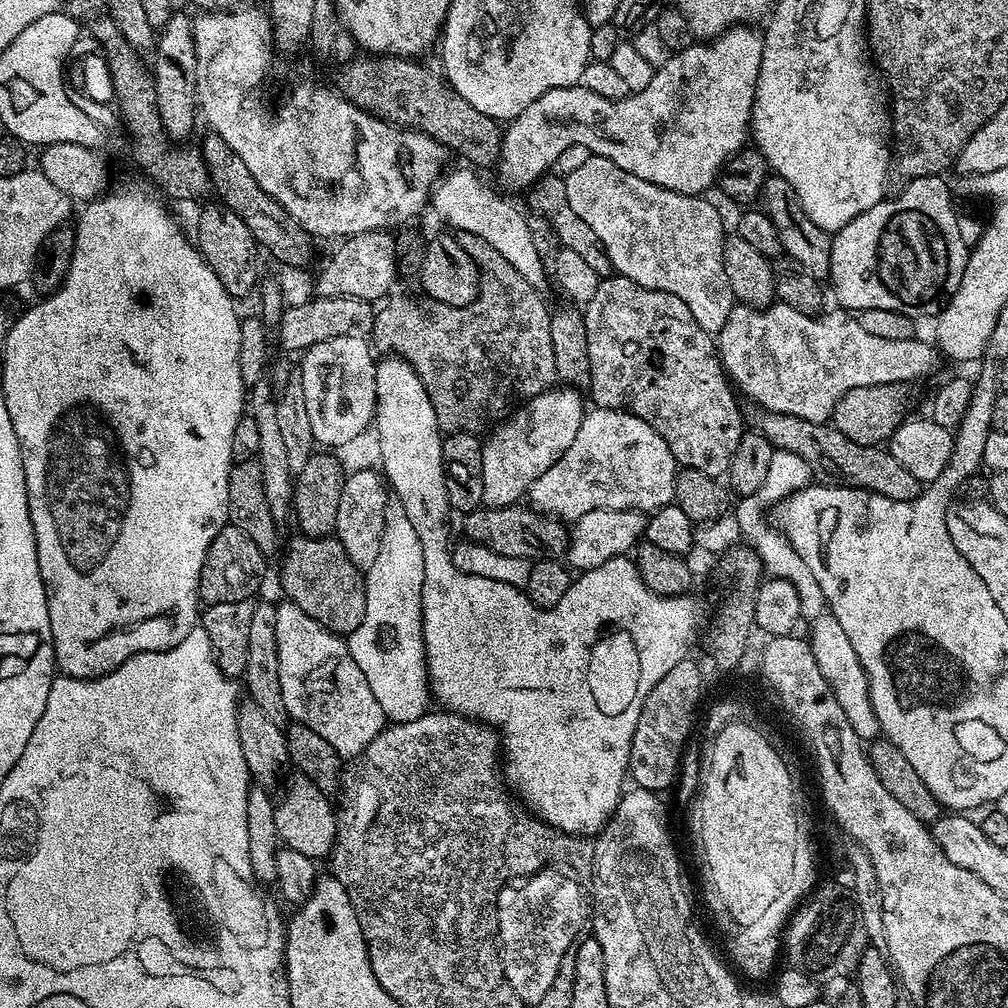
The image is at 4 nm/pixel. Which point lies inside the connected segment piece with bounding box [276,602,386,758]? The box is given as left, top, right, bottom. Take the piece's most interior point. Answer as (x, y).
(321, 684)

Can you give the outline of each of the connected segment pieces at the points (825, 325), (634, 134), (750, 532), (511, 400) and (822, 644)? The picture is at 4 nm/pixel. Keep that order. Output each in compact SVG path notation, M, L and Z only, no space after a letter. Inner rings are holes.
M773 302L763 310L737 303L730 310L730 318L726 318L726 326L722 326L718 333L718 355L731 383L741 393L744 391L763 411L823 424L831 421L834 406L838 406L838 398L842 398L842 394L851 388L913 382L912 380L920 380L935 370L938 352L931 343L928 345L921 338L906 342L877 338L875 334L858 326L855 315L844 310L835 311L807 316L779 302Z
M737 26L729 28L728 31L723 32L720 36L709 39L707 42L693 42L688 48L683 48L680 52L671 53L664 67L653 71L650 78L650 86L646 86L646 90L633 92L626 97L622 97L620 100L607 100L604 97L600 97L598 93L592 93L591 90L583 86L550 90L546 94L542 94L544 108L536 108L536 140L528 140L528 148L500 148L500 159L495 165L494 172L500 175L502 187L527 190L557 163L559 156L567 147L584 146L589 149L591 155L606 158L610 162L614 162L614 166L626 170L654 186L662 186L666 190L674 190L687 196L698 196L707 193L707 188L711 184L713 187L717 183L721 168L741 148L745 147L746 141L749 139L750 125L752 123L752 107L756 101L756 83L758 82L758 74L762 66L763 49L764 37L759 31L755 32L752 26Z
M775 449L776 460L770 458L770 471L767 472L768 484L762 482L753 496L739 497L740 510L738 517L740 520L742 537L750 547L757 552L763 564L763 571L769 577L778 580L789 580L791 584L798 590L800 601L804 604L804 612L808 614L816 614L825 607L824 595L822 594L822 586L818 586L818 582L814 579L814 574L810 574L810 566L806 566L806 562L802 562L802 557L794 550L792 543L785 538L783 531L771 528L764 522L764 510L768 507L779 505L776 496L780 496L780 488L784 488L784 492L792 495L788 488L792 488L792 480L788 480L788 476L784 476L784 464L792 464L792 456L788 456L790 450Z
M456 232L455 237L458 246L462 246L478 266L480 289L474 302L461 308L432 302L427 305L429 308L423 308L412 300L389 299L385 308L375 309L370 340L377 353L400 357L411 366L414 374L418 374L434 406L441 433L480 434L513 406L533 400L557 383L554 342L550 338L552 312L544 305L538 289L530 286L530 282L526 282L526 278L522 278L522 274L518 274L518 270L514 270L514 266L510 266L494 246L490 246L490 242L482 242L478 234L465 232Z
M816 614L811 620L810 643L814 658L818 662L818 670L822 670L826 682L834 690L834 698L838 698L846 718L850 718L850 726L854 726L854 734L858 734L862 742L875 741L882 732L880 723L870 702L866 670L862 662L858 662L858 654L854 654L854 646L850 646L850 638L846 638L846 630L842 630L842 626L838 626L838 622L830 614Z

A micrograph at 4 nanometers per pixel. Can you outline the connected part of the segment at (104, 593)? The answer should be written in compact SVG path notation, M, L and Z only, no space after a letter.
M120 188L117 192L109 191L99 198L83 205L84 213L80 221L74 224L76 241L74 242L74 254L70 258L70 270L62 282L62 286L51 294L45 295L41 304L33 306L29 312L24 312L20 317L11 321L7 336L3 337L4 344L4 384L2 390L6 394L6 410L10 410L10 422L14 422L14 434L18 434L18 446L22 454L22 466L26 474L26 490L28 491L28 509L30 510L30 522L34 526L34 538L38 550L38 570L42 574L42 582L48 599L48 613L50 614L50 634L52 645L56 655L57 669L63 675L73 676L79 680L91 680L98 676L105 676L113 672L126 658L130 658L135 652L155 652L161 646L171 646L182 642L186 634L190 634L192 628L198 624L198 589L200 586L200 571L202 562L206 558L206 550L210 542L229 523L228 518L228 475L233 466L232 451L230 450L230 438L234 438L234 426L246 415L246 389L242 382L242 370L238 366L238 346L240 345L240 321L236 316L236 308L233 297L228 296L222 288L217 274L214 274L207 262L200 255L200 251L191 239L184 237L182 229L176 225L176 220L148 193L140 188Z

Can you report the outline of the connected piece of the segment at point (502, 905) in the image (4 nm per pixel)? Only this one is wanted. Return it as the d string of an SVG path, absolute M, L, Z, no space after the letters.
M539 869L520 883L505 885L496 896L499 958L507 983L526 1006L543 1005L562 958L575 945L583 922L585 925L586 904L577 884L559 869Z

